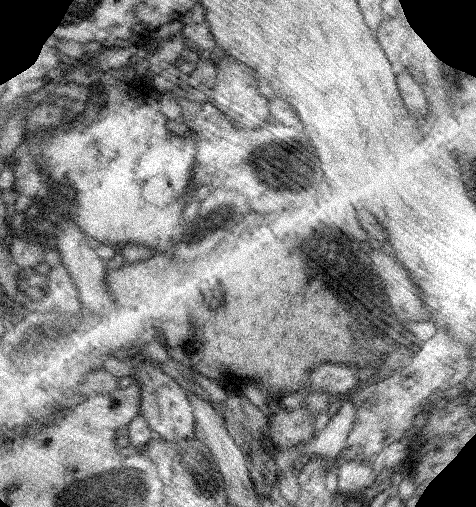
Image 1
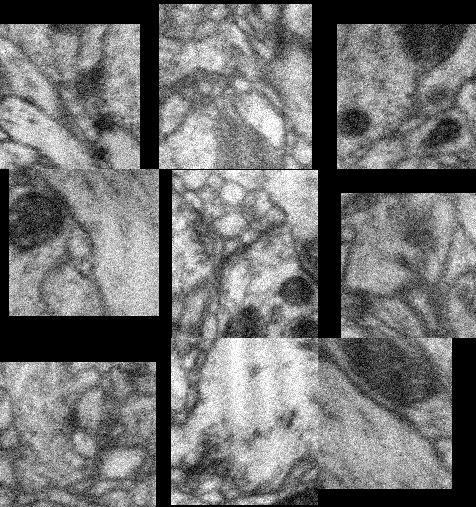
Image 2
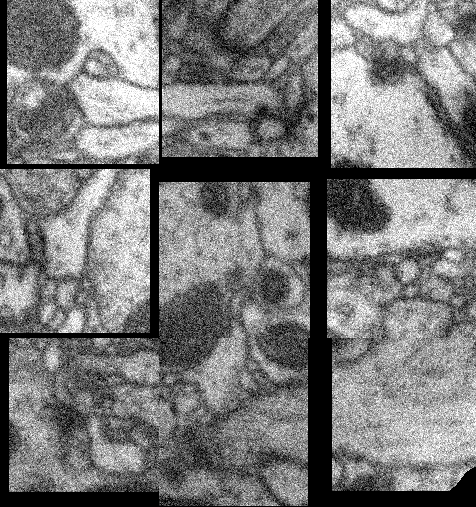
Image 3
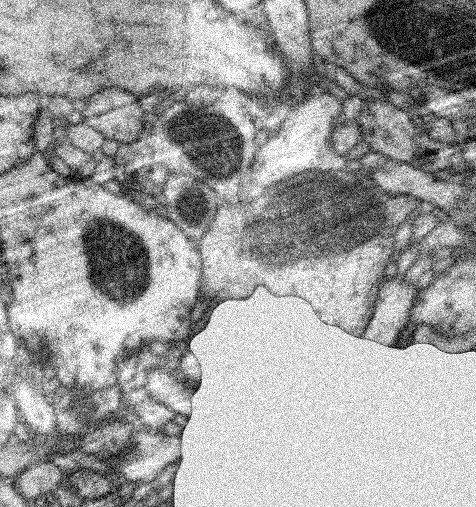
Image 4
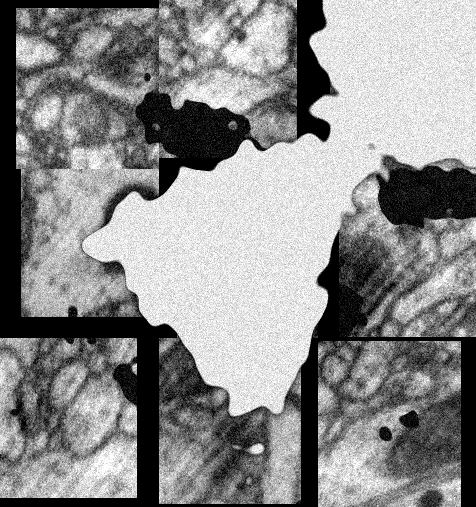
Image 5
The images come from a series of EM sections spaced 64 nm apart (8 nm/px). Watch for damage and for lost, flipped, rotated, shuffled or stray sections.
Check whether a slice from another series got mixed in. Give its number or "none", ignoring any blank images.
none

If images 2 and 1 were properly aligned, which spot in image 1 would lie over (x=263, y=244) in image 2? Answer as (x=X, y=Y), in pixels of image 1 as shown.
(x=160, y=10)

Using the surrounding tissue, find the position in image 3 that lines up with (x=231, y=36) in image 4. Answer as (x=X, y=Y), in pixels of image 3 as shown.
(x=352, y=425)

